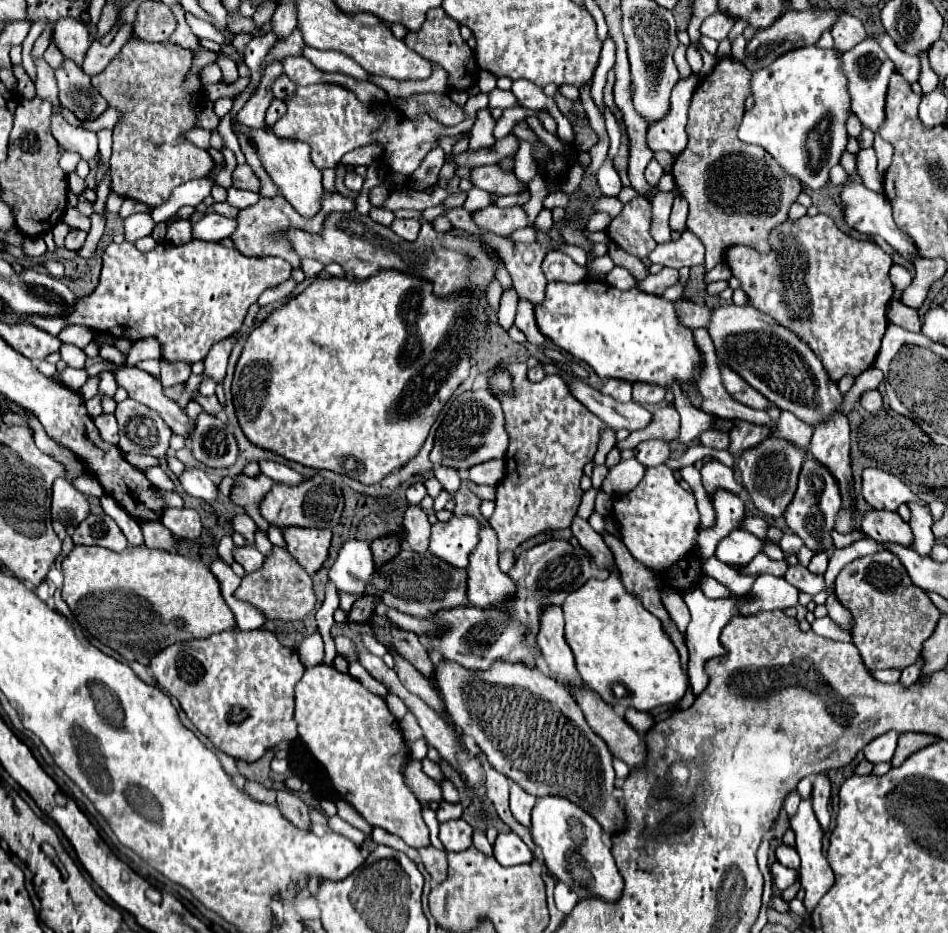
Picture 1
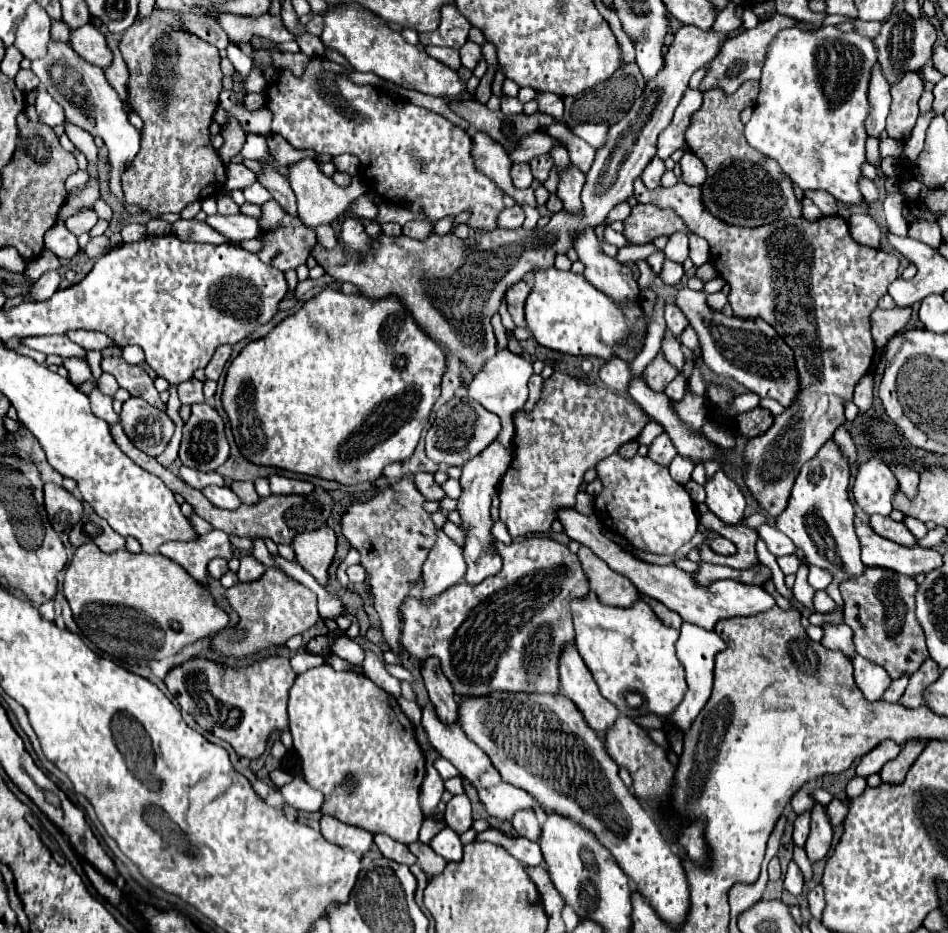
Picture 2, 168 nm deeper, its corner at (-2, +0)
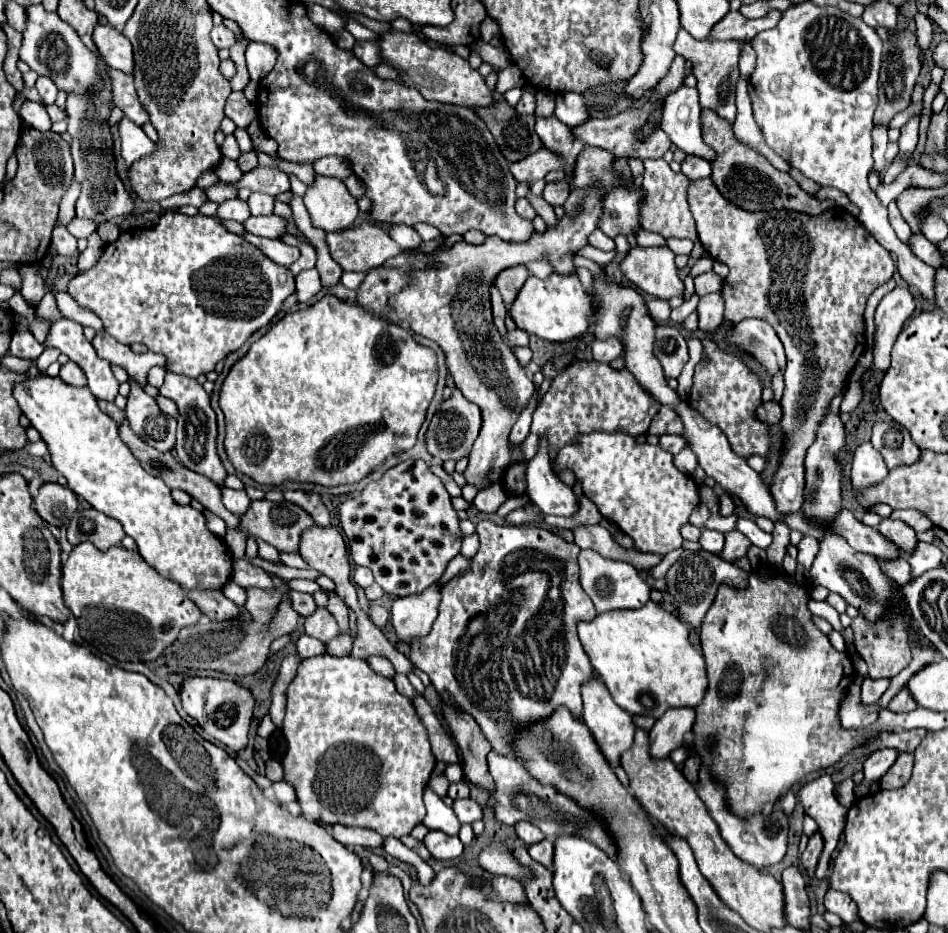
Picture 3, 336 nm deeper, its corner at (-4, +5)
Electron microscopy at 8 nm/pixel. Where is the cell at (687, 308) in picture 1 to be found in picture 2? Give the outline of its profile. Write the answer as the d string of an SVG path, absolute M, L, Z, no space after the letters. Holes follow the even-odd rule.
M666 304L664 308L664 318L666 318L666 326L668 330L678 338L682 334L682 330L688 326L688 318L682 314L682 310L676 304Z

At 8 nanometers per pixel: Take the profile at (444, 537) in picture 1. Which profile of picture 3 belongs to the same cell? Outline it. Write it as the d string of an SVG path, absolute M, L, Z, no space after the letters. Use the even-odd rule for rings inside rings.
M434 581L418 595L400 597L392 605L392 625L402 641L426 635L438 617L438 605L442 597L442 583Z

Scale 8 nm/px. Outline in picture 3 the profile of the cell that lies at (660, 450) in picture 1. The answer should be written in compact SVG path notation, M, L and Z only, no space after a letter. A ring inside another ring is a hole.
M662 435L662 437L660 437L660 447L662 447L664 451L676 455L676 453L680 453L680 451L686 447L686 441L684 441L684 437L680 437L680 435Z

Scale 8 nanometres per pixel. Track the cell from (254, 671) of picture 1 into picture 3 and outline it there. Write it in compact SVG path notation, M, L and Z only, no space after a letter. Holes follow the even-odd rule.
M184 677L180 697L184 711L194 717L212 739L224 743L232 751L242 751L248 745L248 731L256 707L256 699L248 687L226 679Z

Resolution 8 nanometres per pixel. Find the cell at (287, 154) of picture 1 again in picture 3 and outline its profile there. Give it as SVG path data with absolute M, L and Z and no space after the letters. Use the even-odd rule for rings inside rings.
M318 173L306 189L304 205L312 217L312 225L324 231L348 229L358 215L356 199L348 193L344 181Z

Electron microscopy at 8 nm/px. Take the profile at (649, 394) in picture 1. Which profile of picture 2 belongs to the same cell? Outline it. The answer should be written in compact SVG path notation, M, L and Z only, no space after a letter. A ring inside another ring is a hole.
M660 352L654 362L650 362L650 366L646 366L644 370L644 380L648 382L648 386L656 392L662 392L676 376L678 376L678 370L664 358L664 352Z

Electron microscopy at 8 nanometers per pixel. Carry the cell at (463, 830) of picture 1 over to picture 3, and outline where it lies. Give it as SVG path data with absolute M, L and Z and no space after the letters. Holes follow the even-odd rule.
M430 831L424 837L424 845L428 847L428 851L432 853L434 859L442 859L442 861L450 861L462 855L462 841L458 837L450 837L444 831Z

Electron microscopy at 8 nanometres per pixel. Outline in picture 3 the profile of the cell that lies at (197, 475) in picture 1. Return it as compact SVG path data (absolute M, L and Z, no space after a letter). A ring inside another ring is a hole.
M224 487L222 489L222 503L234 515L242 515L248 509L250 499L248 499L244 489L228 489L228 487Z

